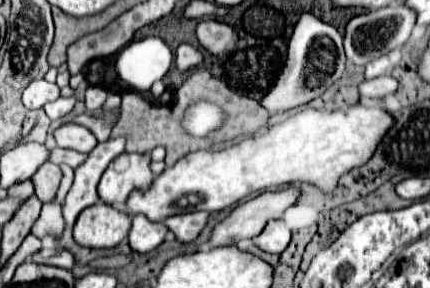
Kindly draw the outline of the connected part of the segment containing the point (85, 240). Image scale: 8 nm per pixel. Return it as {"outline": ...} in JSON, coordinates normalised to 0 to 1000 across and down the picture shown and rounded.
{"outline":[[[228,701],[186,736],[172,785],[172,833],[200,861],[265,861],[302,806],[302,750]]]}

